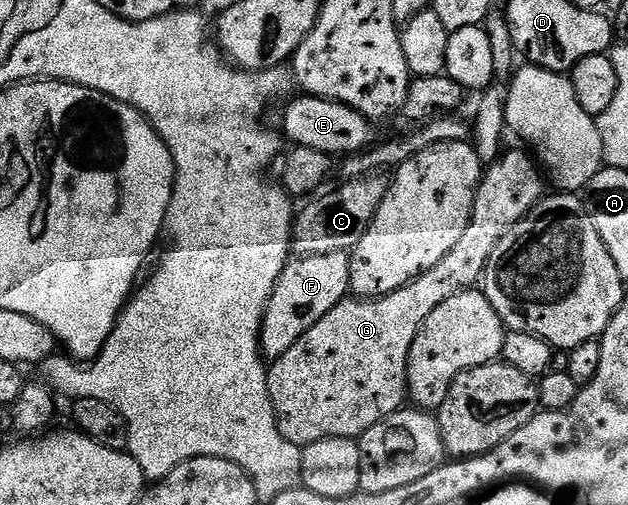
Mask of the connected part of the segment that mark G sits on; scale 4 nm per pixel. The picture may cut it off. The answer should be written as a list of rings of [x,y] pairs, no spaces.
[[[502,151],[497,160],[484,169],[481,181],[477,184],[477,193],[473,203],[473,216],[463,238],[455,242],[455,247],[444,256],[431,270],[423,273],[418,280],[412,280],[407,286],[395,290],[386,296],[376,298],[346,298],[335,306],[287,354],[268,365],[269,393],[279,426],[279,434],[292,444],[306,445],[311,442],[323,442],[323,438],[361,437],[371,426],[378,424],[393,412],[400,412],[407,400],[409,390],[409,355],[415,342],[415,334],[423,326],[427,314],[435,306],[443,306],[447,298],[460,292],[470,291],[473,284],[482,279],[485,267],[496,253],[497,244],[506,239],[509,231],[520,220],[528,216],[529,211],[546,195],[547,188],[541,185],[542,173],[528,151]]]

